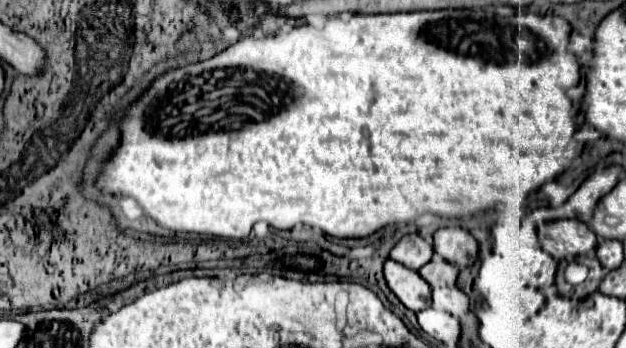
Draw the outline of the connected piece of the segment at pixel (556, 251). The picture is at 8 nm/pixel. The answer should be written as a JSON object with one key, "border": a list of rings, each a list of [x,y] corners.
{"border":[[[575,219],[545,223],[539,233],[543,235],[543,245],[547,243],[545,251],[557,261],[569,255],[585,255],[597,247],[597,235],[593,229]]]}

